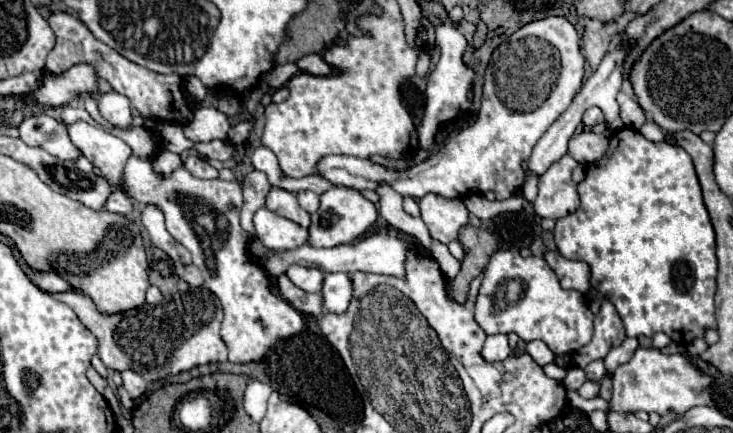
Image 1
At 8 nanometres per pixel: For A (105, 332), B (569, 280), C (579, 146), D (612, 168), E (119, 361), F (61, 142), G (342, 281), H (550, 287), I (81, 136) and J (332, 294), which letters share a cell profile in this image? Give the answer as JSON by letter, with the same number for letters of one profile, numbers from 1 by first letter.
{"A":1,"B":2,"C":3,"D":4,"E":1,"F":5,"G":6,"H":7,"I":8,"J":6}

